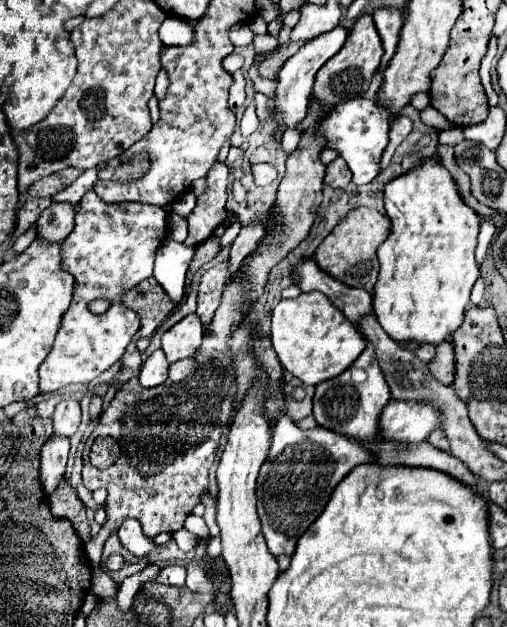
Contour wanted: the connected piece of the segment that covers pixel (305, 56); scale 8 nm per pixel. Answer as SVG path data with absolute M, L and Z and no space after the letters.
M337 26L333 28L331 32L325 32L323 36L317 36L315 40L309 40L297 54L293 54L283 70L279 72L279 88L277 88L277 100L275 104L271 106L273 110L273 130L279 128L279 126L285 126L285 128L295 128L297 122L301 122L307 114L307 104L311 100L311 92L313 92L313 80L315 80L315 74L319 72L319 68L329 60L333 58L345 44L349 36L349 30L345 26Z

